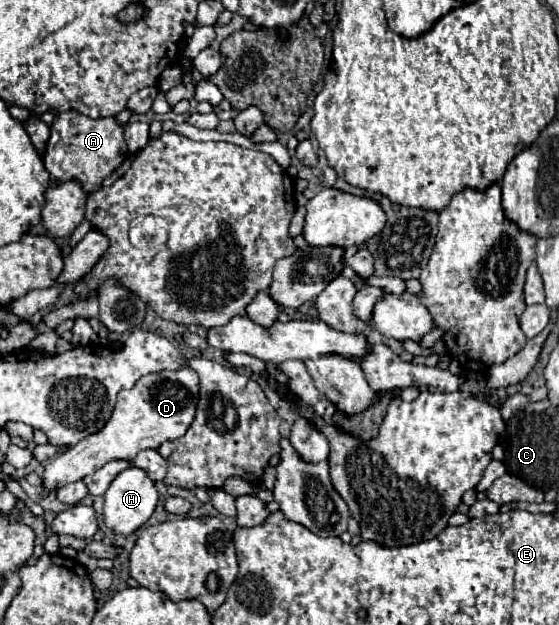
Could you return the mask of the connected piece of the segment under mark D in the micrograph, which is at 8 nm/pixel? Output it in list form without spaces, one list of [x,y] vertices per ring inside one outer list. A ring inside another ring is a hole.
[[[184,366],[180,370],[162,370],[156,374],[142,376],[130,390],[118,392],[118,402],[106,426],[98,430],[98,434],[90,434],[76,446],[68,448],[66,452],[58,454],[56,458],[44,464],[42,498],[58,488],[82,480],[88,474],[94,474],[110,460],[134,460],[140,450],[158,448],[166,440],[178,440],[194,420],[196,404],[198,404],[198,374]]]

